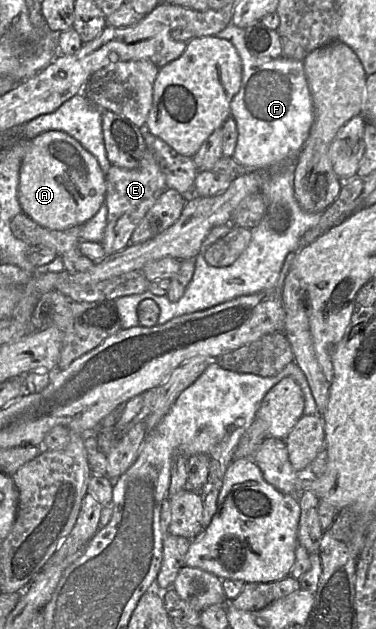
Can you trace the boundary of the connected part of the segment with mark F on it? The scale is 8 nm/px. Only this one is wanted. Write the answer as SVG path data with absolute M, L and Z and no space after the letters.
M232 22L215 36L229 40L242 61L241 87L230 104L231 116L235 119L238 130L233 158L249 171L272 169L260 191L267 202L267 211L260 223L250 229L252 238L246 250L230 266L210 266L202 252L195 258L192 279L177 302L149 291L115 299L122 329L140 326L137 309L146 299L153 300L159 307L156 325L162 325L172 318L202 311L239 296L274 289L278 285L286 257L290 253L297 253L301 237L321 219L322 213L307 212L301 208L294 190L292 163L298 158L315 117L303 60L286 57L273 60L257 58L246 46L245 30Z

